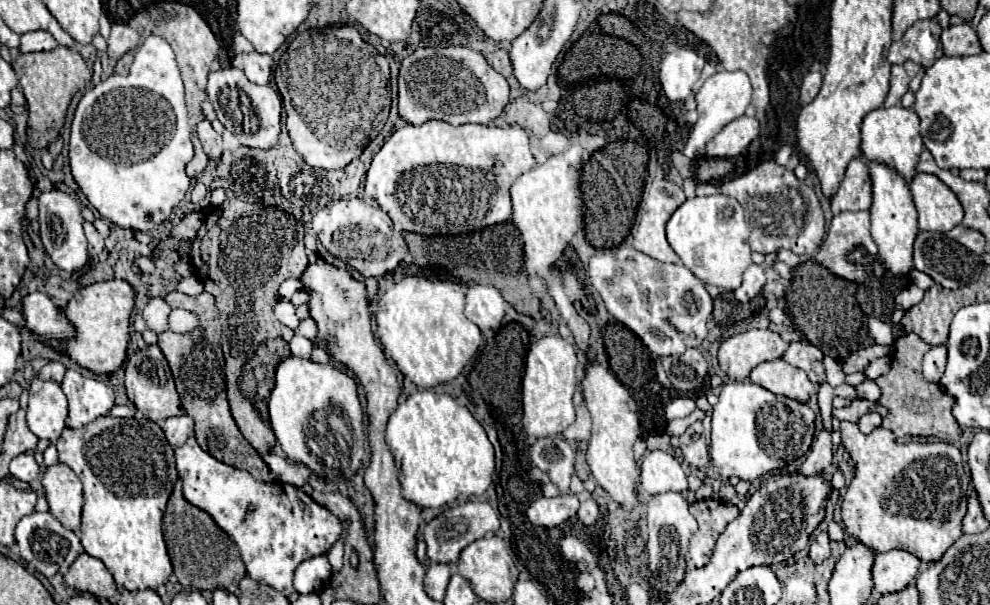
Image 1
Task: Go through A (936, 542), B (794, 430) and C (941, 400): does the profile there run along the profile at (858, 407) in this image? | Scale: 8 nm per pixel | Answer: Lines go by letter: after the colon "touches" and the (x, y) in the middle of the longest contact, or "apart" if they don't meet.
A: touches (848, 421)
B: apart
C: touches (885, 407)

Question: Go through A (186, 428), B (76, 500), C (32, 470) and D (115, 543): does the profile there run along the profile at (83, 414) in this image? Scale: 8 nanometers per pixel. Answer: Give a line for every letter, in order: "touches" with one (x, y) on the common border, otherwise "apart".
A: apart
B: apart
C: apart
D: touches (86, 423)

